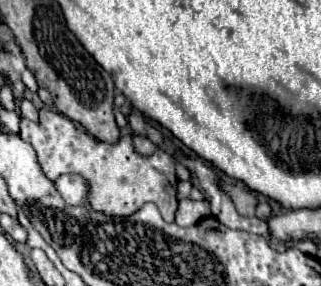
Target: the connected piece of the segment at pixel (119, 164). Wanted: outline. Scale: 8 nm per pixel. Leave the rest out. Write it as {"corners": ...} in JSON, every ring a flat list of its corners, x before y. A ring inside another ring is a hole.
{"corners":[[41,109,39,123,21,119,19,135,35,149,37,161,47,179,55,181,59,175,65,173,77,173,85,177,91,183,89,203,95,211,101,211,105,215,127,217,139,211,143,203,153,201,167,223,175,219,177,211,177,195,173,181,175,159,169,153,165,153,161,147,157,147,153,155,143,157,135,151,131,135,123,135,117,145,97,141,87,131,79,129,69,117,53,109]]}

